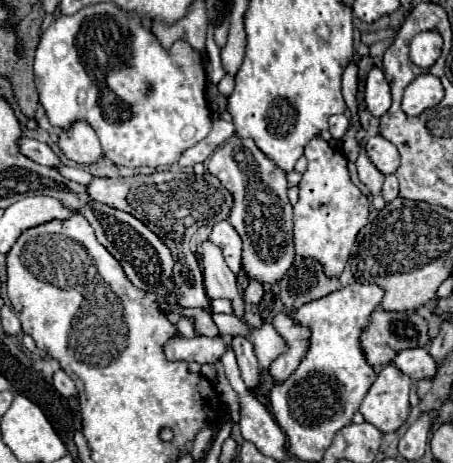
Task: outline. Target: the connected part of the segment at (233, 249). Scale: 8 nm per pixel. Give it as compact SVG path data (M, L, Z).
M228 221L216 223L212 227L210 241L222 249L228 267L238 275L238 271L240 271L240 259L242 259L242 239L234 231L234 227L230 227Z

